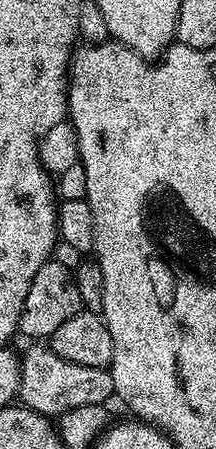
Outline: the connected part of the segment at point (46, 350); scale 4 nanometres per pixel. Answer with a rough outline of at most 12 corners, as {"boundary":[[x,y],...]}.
{"boundary":[[23,350],[19,400],[49,419],[114,397],[108,369]]}

